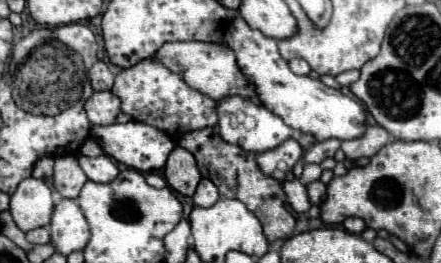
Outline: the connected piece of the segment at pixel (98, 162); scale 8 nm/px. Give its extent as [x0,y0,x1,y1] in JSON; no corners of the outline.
[77,155,119,183]

